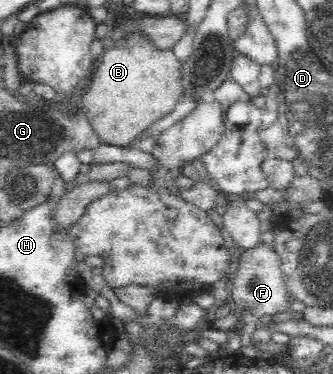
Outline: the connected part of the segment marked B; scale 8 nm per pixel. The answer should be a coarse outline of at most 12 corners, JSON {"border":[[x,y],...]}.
{"border":[[138,28],[106,42],[82,97],[105,149],[183,98],[182,63]]}

